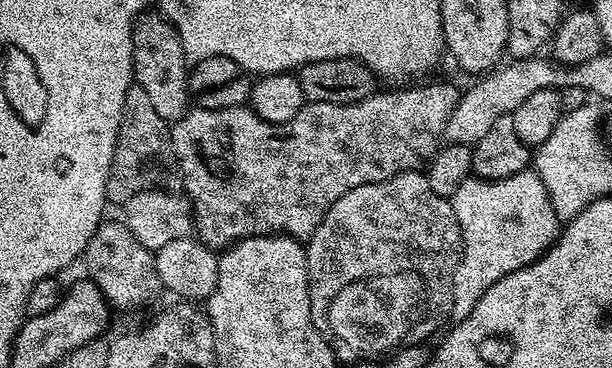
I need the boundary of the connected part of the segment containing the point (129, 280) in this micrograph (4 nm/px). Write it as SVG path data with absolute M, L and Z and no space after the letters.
M103 220L94 236L87 242L82 256L85 271L93 283L98 284L104 298L111 306L138 307L154 300L163 287L158 277L155 254L130 232L128 225L121 220Z

